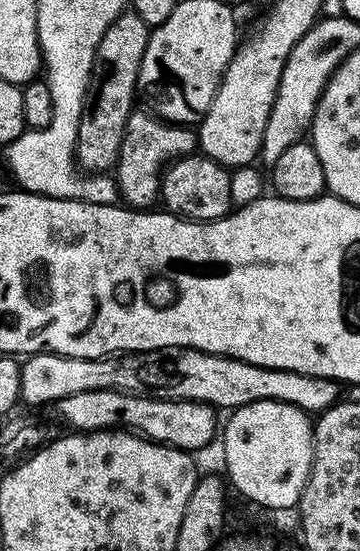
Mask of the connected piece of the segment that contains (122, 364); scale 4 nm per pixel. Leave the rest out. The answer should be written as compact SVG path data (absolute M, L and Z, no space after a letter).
M184 347L149 349L143 353L123 353L96 359L31 353L20 365L20 397L30 405L53 406L60 399L68 399L68 395L105 389L140 393L143 397L159 397L165 401L199 401L225 411L233 411L257 401L283 401L304 410L307 415L323 413L328 406L337 405L340 400L339 382L327 377L256 367L235 357L221 357Z

